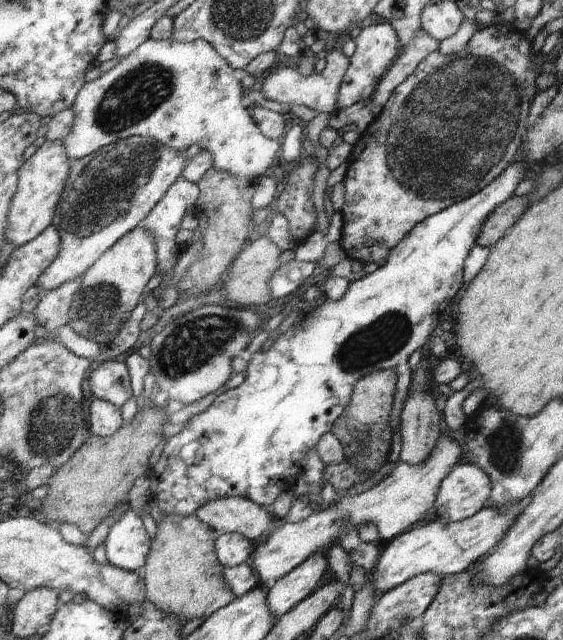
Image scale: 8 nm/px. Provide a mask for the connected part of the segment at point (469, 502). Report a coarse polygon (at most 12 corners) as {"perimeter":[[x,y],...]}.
{"perimeter":[[457,463],[434,510],[460,522],[490,505],[492,479]]}

